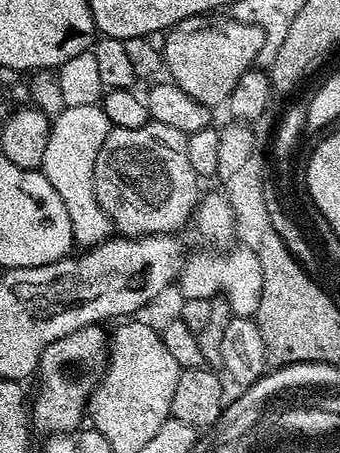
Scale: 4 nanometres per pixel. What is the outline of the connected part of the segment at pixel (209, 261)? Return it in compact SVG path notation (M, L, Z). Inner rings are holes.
M252 245L237 246L226 258L217 254L193 254L186 257L179 275L182 299L207 298L225 295L239 318L253 318L259 308L259 296L263 296L263 267Z

